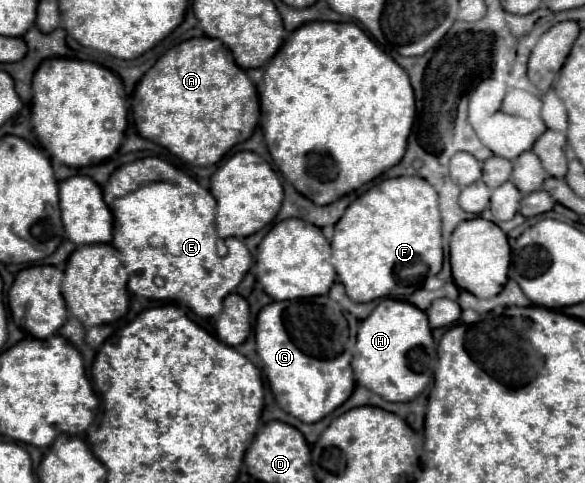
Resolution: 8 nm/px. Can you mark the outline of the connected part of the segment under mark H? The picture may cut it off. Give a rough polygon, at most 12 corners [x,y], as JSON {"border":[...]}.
{"border":[[383,299],[361,321],[355,381],[415,399],[437,351],[425,311]]}

